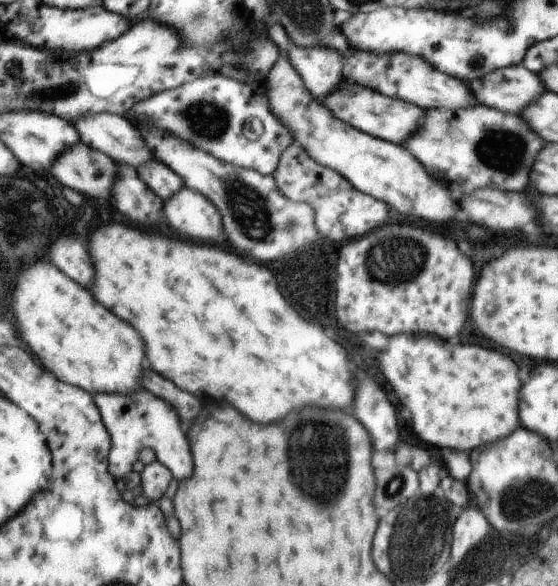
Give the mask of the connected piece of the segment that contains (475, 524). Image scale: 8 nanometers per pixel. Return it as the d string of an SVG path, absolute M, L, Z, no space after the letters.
M472 503L461 509L450 531L452 543L450 545L450 565L456 569L466 555L486 537L488 531L488 521L482 515L478 507L472 507Z

